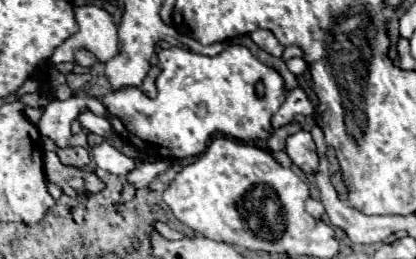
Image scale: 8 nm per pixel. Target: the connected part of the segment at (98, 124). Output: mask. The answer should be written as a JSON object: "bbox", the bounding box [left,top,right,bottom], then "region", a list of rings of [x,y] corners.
{"bbox":[77,107,113,137],"region":[[[81,107],[79,115],[77,115],[77,121],[83,129],[95,133],[95,135],[101,135],[101,137],[111,137],[113,131],[111,131],[111,125],[105,117],[99,117],[95,113],[91,113],[87,107]]]}

